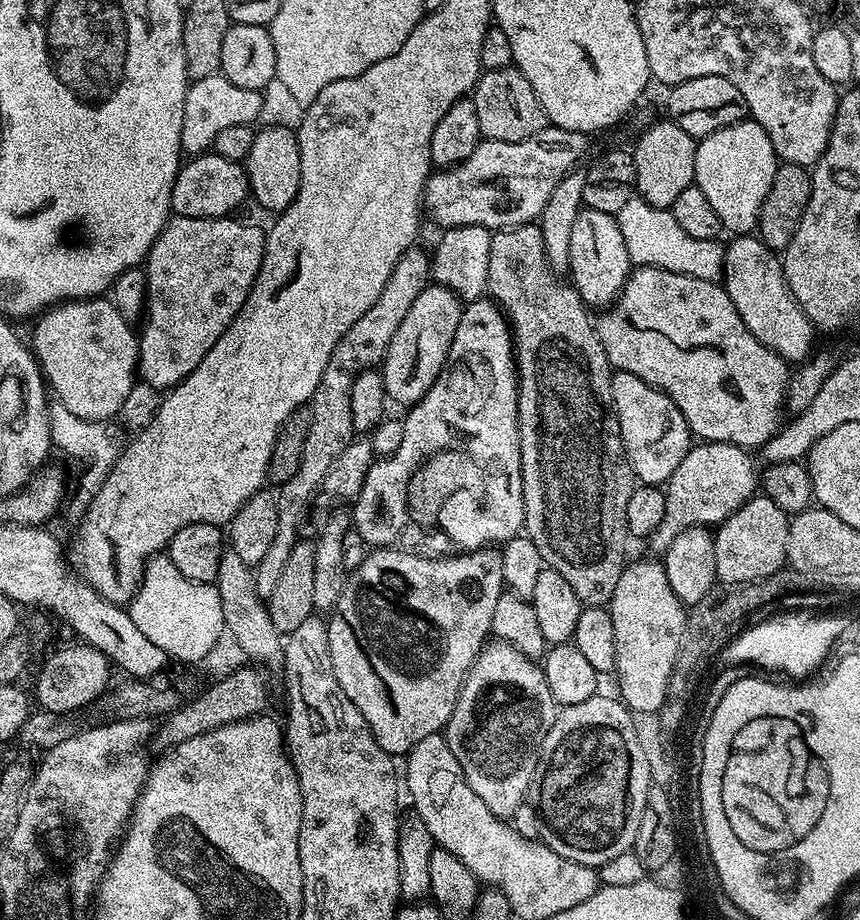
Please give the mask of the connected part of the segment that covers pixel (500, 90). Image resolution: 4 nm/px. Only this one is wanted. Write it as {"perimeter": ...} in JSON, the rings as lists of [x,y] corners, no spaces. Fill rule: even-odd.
{"perimeter":[[[515,66],[484,72],[472,89],[470,98],[474,102],[474,110],[478,110],[478,126],[483,139],[522,142],[549,127],[548,115],[542,110],[542,102],[538,102],[538,94],[534,94],[530,82],[526,82]]]}

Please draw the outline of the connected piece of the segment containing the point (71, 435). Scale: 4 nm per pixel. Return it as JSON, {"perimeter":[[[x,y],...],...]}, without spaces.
{"perimeter":[[[52,402],[48,405],[48,425],[55,449],[65,452],[72,460],[84,460],[84,473],[80,476],[80,485],[76,493],[71,493],[72,512],[76,518],[83,517],[88,510],[88,504],[94,498],[94,494],[102,486],[102,482],[110,474],[110,470],[116,465],[116,460],[122,451],[122,440],[111,427],[111,423],[103,420],[83,420],[78,414],[70,414],[66,406],[59,402]]]}

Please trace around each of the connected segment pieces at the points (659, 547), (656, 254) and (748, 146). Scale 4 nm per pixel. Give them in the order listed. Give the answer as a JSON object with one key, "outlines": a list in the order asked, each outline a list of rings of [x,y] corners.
{"outlines":[[[[700,442],[689,448],[666,485],[666,514],[662,514],[658,530],[650,537],[656,551],[653,553],[663,554],[682,530],[723,524],[730,513],[749,499],[758,488],[758,468],[756,472],[752,456],[751,451],[736,444]]],[[[633,198],[626,202],[615,218],[626,242],[629,261],[633,265],[661,268],[703,280],[721,279],[725,245],[719,239],[690,238],[690,234],[686,234],[686,230],[674,222],[669,209],[655,208],[642,199]]],[[[751,118],[739,120],[714,134],[703,137],[696,145],[694,158],[695,184],[706,194],[721,229],[728,234],[752,234],[760,223],[762,202],[774,182],[778,157],[766,130]]]]}

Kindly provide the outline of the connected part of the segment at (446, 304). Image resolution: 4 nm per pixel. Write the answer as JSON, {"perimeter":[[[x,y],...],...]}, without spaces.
{"perimeter":[[[435,282],[429,283],[422,294],[414,298],[406,318],[402,318],[398,330],[394,330],[394,338],[390,338],[390,346],[382,361],[384,395],[391,403],[393,400],[403,406],[417,404],[430,386],[434,386],[450,354],[450,342],[454,342],[454,330],[458,330],[463,313],[460,297]]]}

